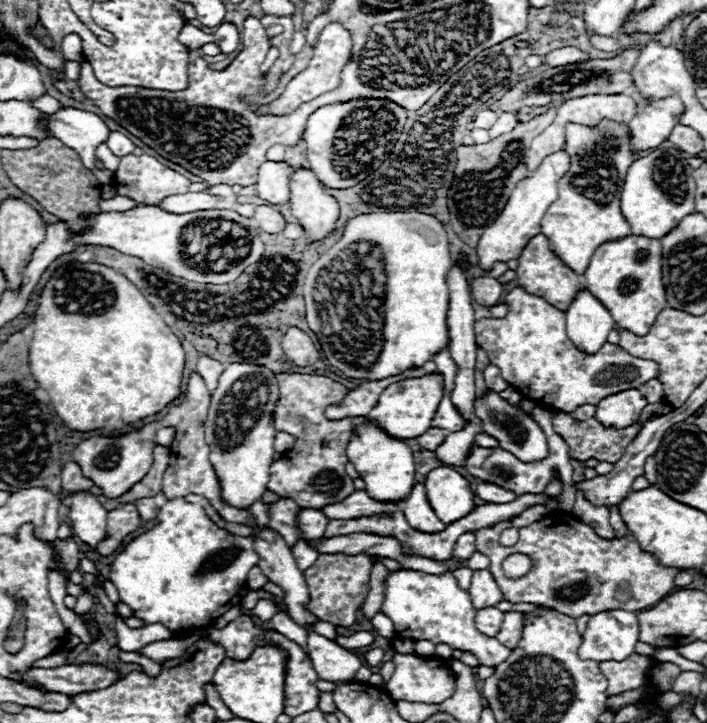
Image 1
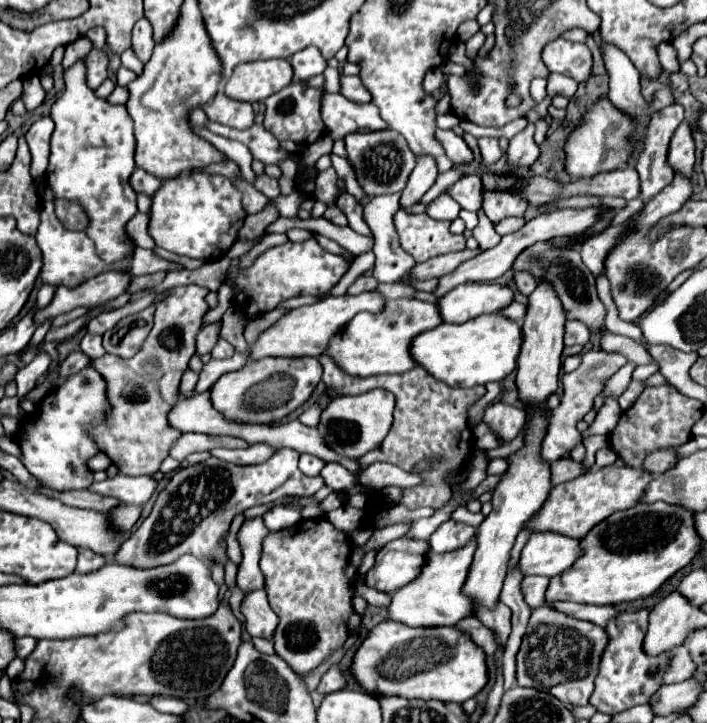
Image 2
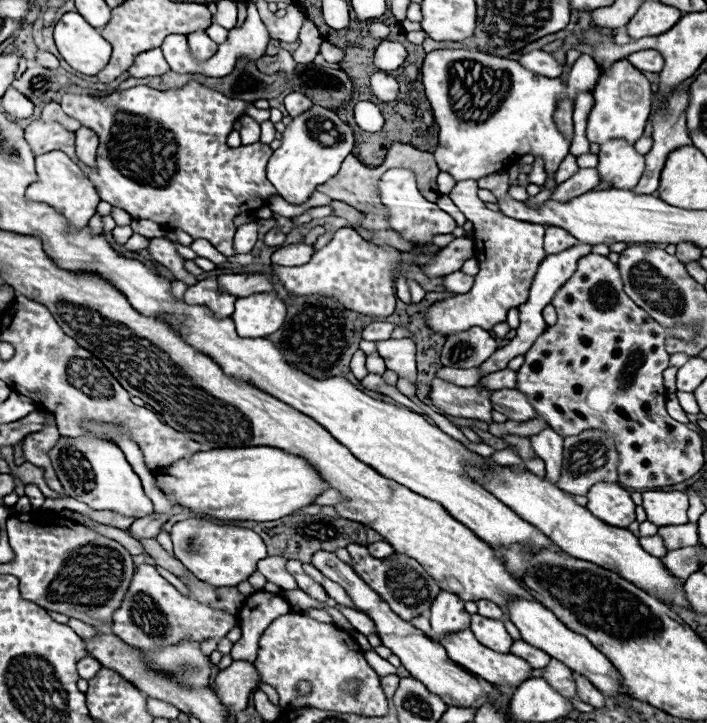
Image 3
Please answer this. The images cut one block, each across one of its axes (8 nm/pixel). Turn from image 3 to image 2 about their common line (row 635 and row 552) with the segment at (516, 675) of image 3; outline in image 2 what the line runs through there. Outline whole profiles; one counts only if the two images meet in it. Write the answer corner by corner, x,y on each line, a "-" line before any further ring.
472,538
472,542
460,550
446,552
446,554
430,554
426,558
426,564
422,566
420,574
416,576
416,580
398,588
392,594
392,602
386,608
388,620
408,624
412,628
414,626
432,628
432,626
454,626
458,620
472,614
470,598
462,594
462,586
464,586
474,550
476,550
476,540

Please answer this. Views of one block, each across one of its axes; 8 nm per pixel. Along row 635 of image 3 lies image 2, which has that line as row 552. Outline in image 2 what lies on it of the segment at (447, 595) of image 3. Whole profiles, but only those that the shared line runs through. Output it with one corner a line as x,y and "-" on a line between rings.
448,520
448,522
440,524
438,530
430,536
430,546
438,554
460,550
460,548
464,548
464,544
468,544
474,538
474,532
476,532
476,528
472,528
468,524

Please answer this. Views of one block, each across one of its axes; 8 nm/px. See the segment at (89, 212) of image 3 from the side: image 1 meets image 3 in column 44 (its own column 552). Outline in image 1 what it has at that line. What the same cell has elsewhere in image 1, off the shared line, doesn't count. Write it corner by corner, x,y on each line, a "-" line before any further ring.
558,150
550,156
546,156
542,160
542,164
530,176
526,176
524,180
520,180
514,186
504,210
500,212
496,222
492,226
488,226
488,230
484,230
484,234
480,238
480,246
476,248
476,254
480,260
478,264
482,270
490,270
494,262
508,262
508,260
518,258
520,252
524,250
524,246
530,242
530,238
540,234
542,218
544,218
548,206
552,202
556,202
556,198
558,198
556,184
562,176
566,176
568,170
570,170
570,156
566,150

